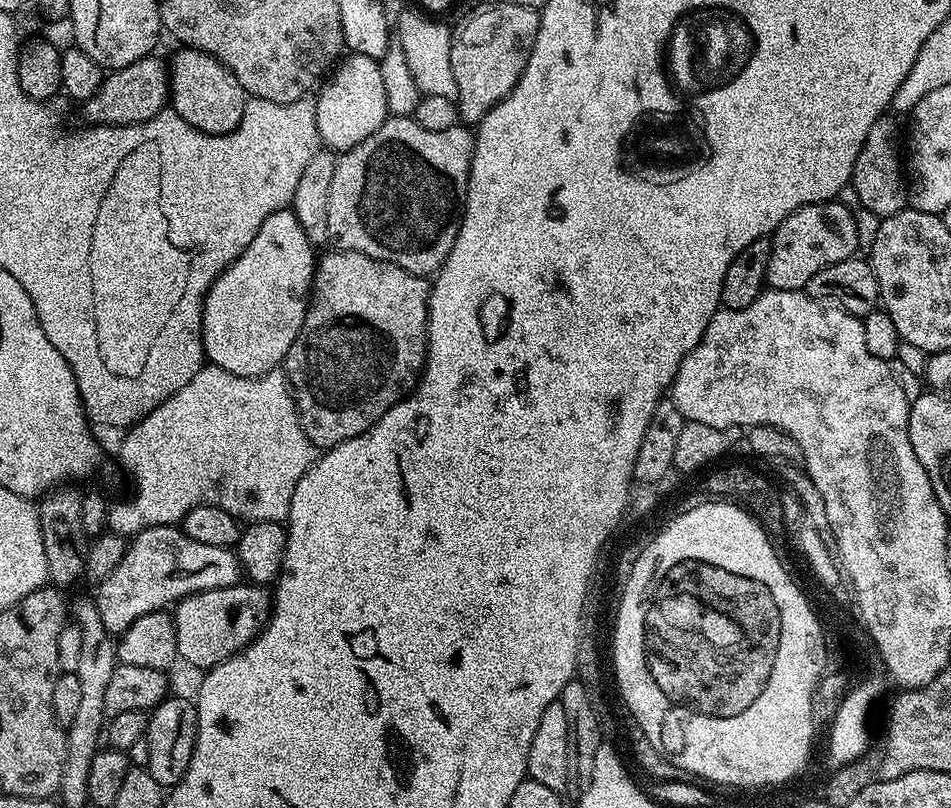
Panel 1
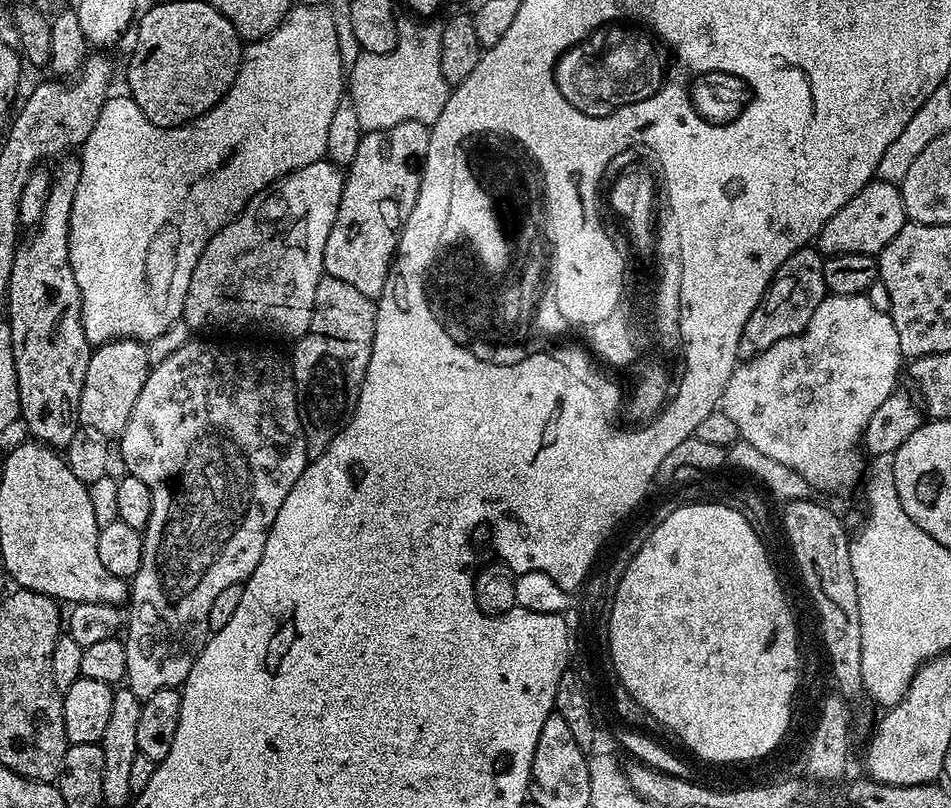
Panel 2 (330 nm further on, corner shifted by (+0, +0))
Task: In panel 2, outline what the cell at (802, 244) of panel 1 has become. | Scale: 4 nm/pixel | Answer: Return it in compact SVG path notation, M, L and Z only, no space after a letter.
M876 178L872 183L867 184L826 226L822 226L820 235L816 237L814 244L825 257L841 256L842 254L866 254L867 256L876 256L902 230L906 222L904 215L904 203L902 194L897 185Z

